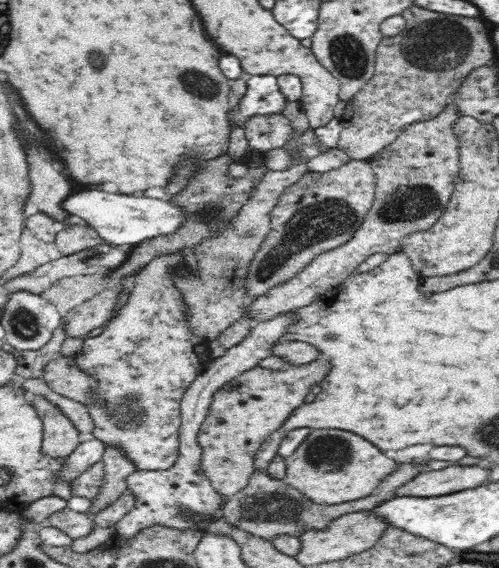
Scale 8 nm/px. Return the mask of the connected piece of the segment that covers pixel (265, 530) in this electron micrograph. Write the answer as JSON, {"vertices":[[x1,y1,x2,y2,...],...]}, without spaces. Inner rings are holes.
{"vertices":[[398,462,394,472,386,476,386,479,382,480,368,496,334,505,318,504,297,488,290,486,286,480,272,476,267,470,255,470,249,476,248,484,227,500,226,506,224,506,224,519,236,528,267,541,276,539,280,535,299,538,306,529,325,531,329,524,339,516,350,514,350,512,370,511,384,504,384,502,388,502,388,500,394,500,393,498,398,497,397,490,409,480,417,477,418,473,426,470,426,467,428,467,427,463]]}

